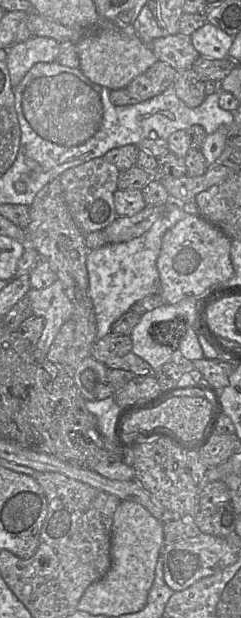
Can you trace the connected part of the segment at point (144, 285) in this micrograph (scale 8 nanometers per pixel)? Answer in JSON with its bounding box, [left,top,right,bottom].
[86,199,199,339]

